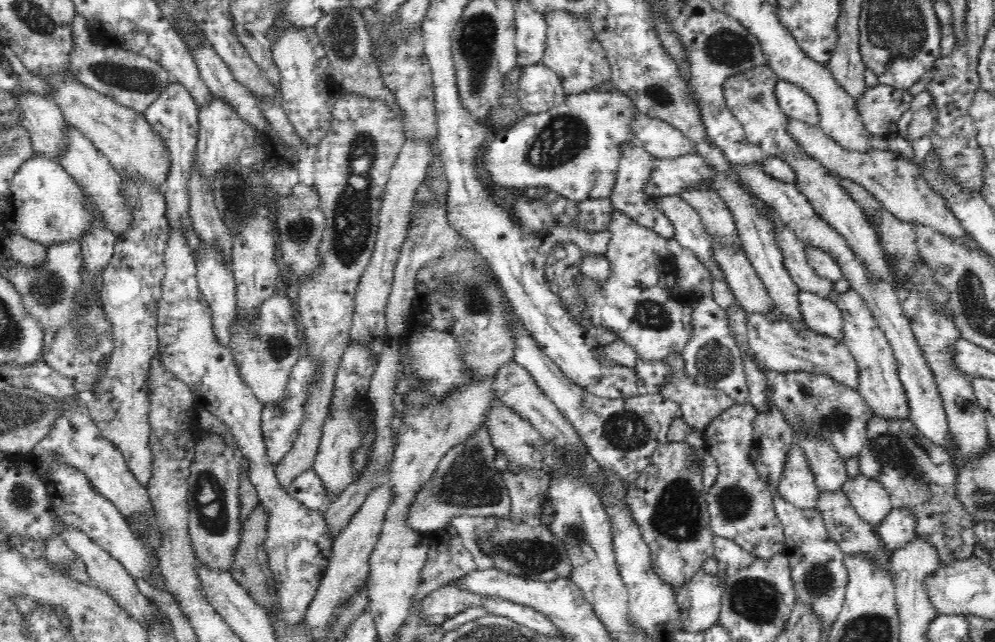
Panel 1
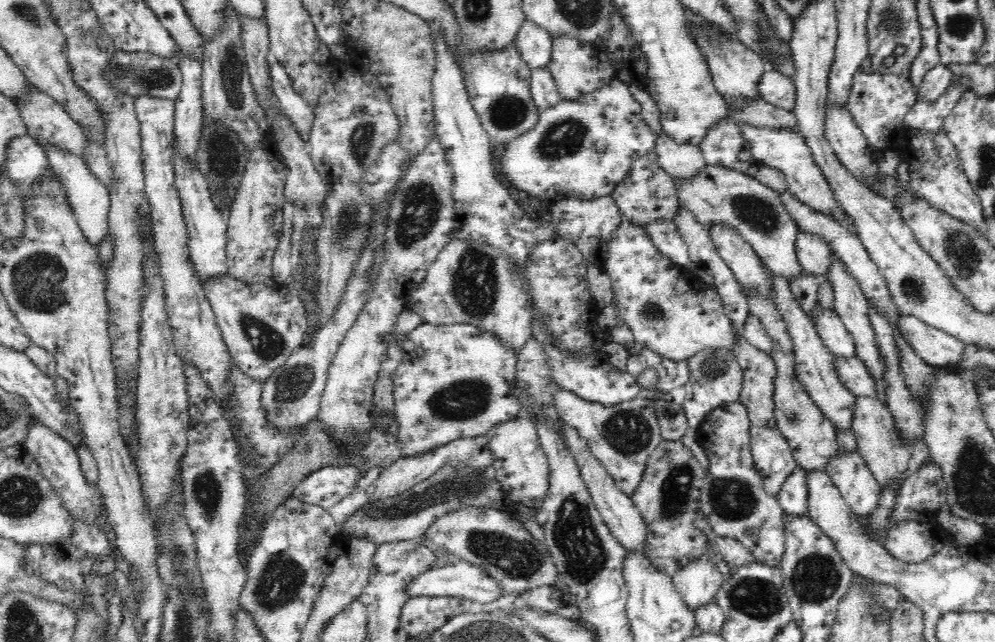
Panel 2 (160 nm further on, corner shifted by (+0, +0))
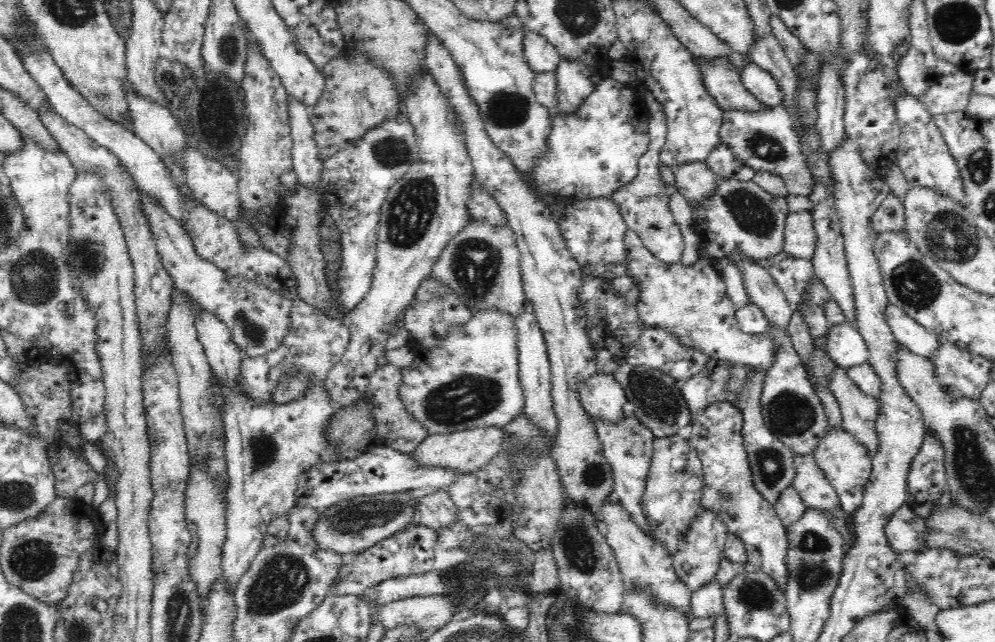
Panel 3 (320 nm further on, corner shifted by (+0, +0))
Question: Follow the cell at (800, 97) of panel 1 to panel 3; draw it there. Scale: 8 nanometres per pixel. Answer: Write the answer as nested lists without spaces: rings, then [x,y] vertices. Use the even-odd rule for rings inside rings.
[[[752,62],[745,64],[741,68],[741,82],[746,90],[751,92],[760,102],[770,106],[780,106],[783,104],[778,83],[774,77],[758,64]]]

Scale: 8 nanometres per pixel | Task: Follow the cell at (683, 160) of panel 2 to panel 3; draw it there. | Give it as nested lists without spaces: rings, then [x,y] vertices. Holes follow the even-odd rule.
[[[702,162],[682,164],[673,173],[677,191],[692,209],[696,209],[715,194],[720,178],[710,171],[707,163]]]

